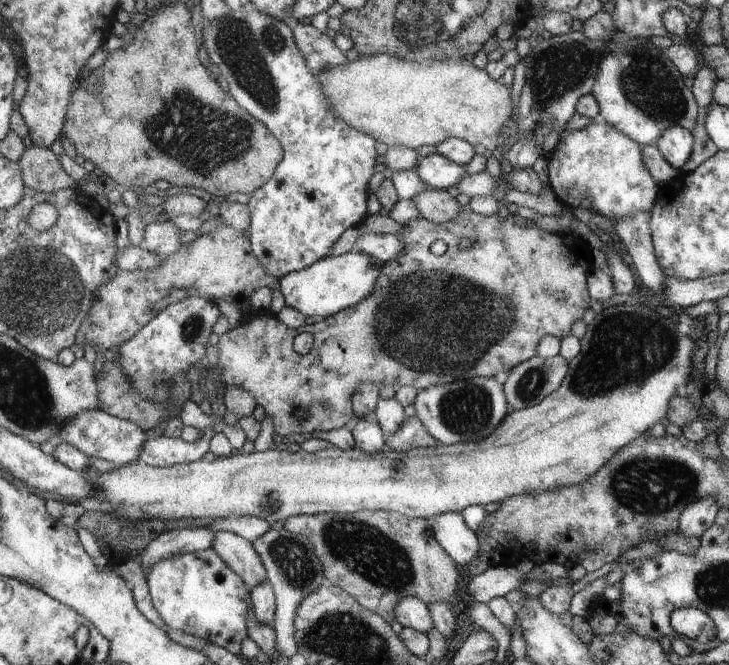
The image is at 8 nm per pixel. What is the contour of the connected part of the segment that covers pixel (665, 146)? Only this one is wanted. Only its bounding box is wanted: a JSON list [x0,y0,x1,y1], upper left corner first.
[654,126,694,169]

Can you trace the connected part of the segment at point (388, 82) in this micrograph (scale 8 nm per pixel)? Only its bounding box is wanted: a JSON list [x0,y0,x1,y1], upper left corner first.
[316,54,514,158]

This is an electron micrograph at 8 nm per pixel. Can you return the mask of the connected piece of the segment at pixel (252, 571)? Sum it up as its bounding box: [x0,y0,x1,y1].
[210,531,267,588]

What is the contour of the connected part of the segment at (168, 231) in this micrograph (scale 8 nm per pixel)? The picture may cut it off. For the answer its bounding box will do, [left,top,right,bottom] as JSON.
[138,221,182,258]

